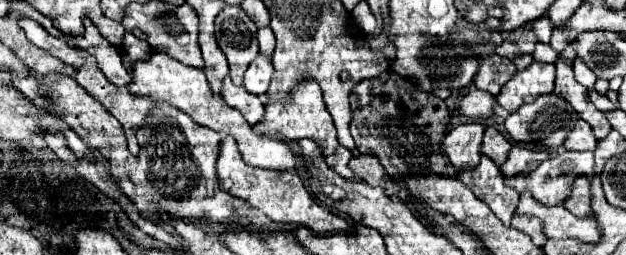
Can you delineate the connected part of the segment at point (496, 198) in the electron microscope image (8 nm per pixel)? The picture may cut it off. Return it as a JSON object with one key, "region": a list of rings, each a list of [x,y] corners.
{"region":[[[481,155],[481,163],[473,171],[457,171],[457,177],[481,201],[485,201],[489,205],[489,209],[505,225],[511,223],[519,193],[513,191],[513,187],[505,185],[505,177],[501,175],[501,169],[487,155]]]}

